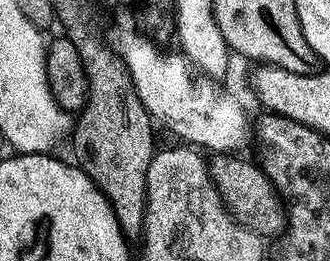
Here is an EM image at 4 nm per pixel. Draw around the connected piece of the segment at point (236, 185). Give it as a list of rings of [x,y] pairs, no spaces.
[[[213,154],[208,157],[207,167],[209,179],[221,197],[230,216],[257,232],[263,238],[280,237],[287,227],[287,208],[280,196],[278,196],[273,183],[265,176],[265,172],[253,161],[244,160],[241,154]]]

